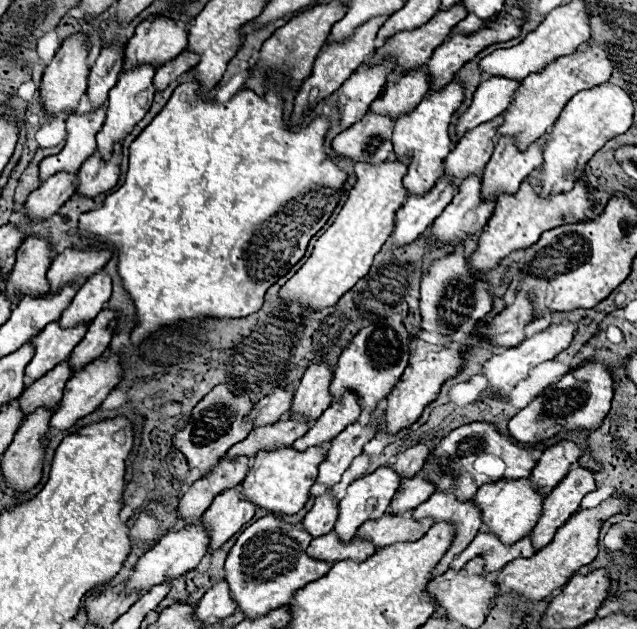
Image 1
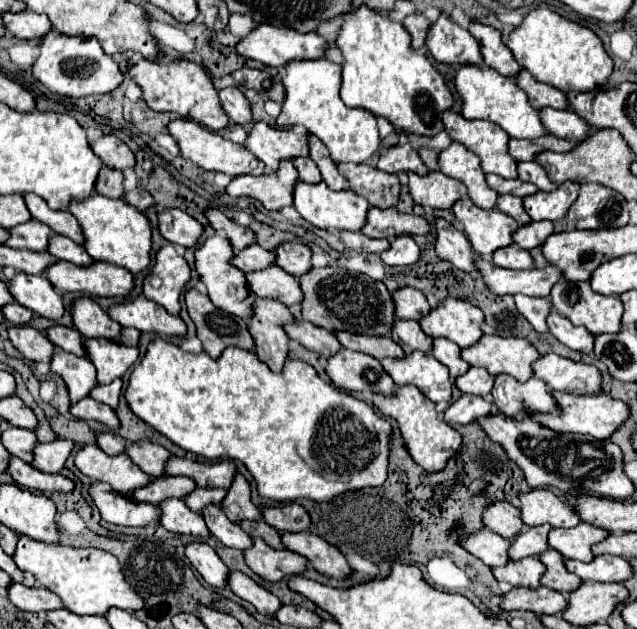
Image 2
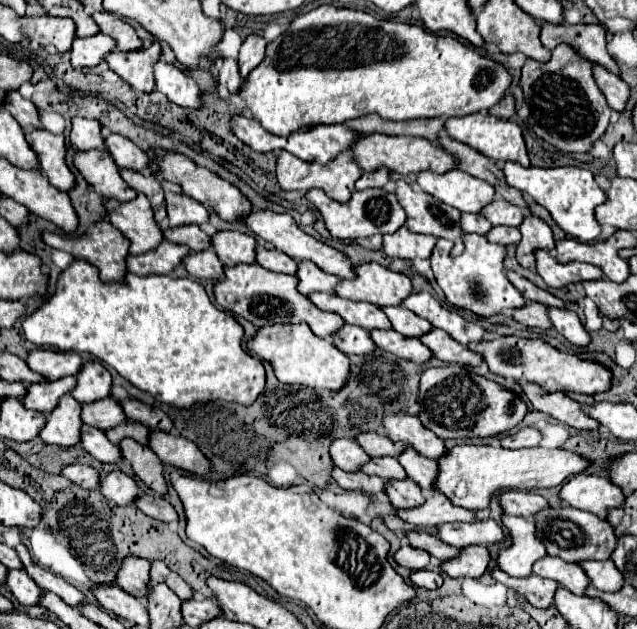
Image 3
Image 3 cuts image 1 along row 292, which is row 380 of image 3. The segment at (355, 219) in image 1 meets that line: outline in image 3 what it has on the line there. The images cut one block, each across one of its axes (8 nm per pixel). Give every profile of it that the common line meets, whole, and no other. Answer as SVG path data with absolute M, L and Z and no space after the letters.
M282 324L282 326L258 328L258 332L246 342L246 346L258 358L270 362L276 378L280 378L286 384L340 390L350 372L348 356L336 350L332 342L314 336L306 324Z

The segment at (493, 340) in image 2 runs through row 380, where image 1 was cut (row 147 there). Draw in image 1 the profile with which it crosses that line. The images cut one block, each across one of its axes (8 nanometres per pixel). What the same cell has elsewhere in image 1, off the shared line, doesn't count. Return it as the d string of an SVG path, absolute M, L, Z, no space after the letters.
M586 44L586 48L576 50L574 54L556 58L554 62L544 66L542 72L530 74L528 78L522 80L522 86L518 88L514 102L504 112L504 124L498 128L498 136L514 136L516 144L520 148L526 148L554 126L562 108L566 106L566 102L570 102L570 98L576 92L606 82L610 74L612 74L612 60L608 58L606 48L602 46Z

